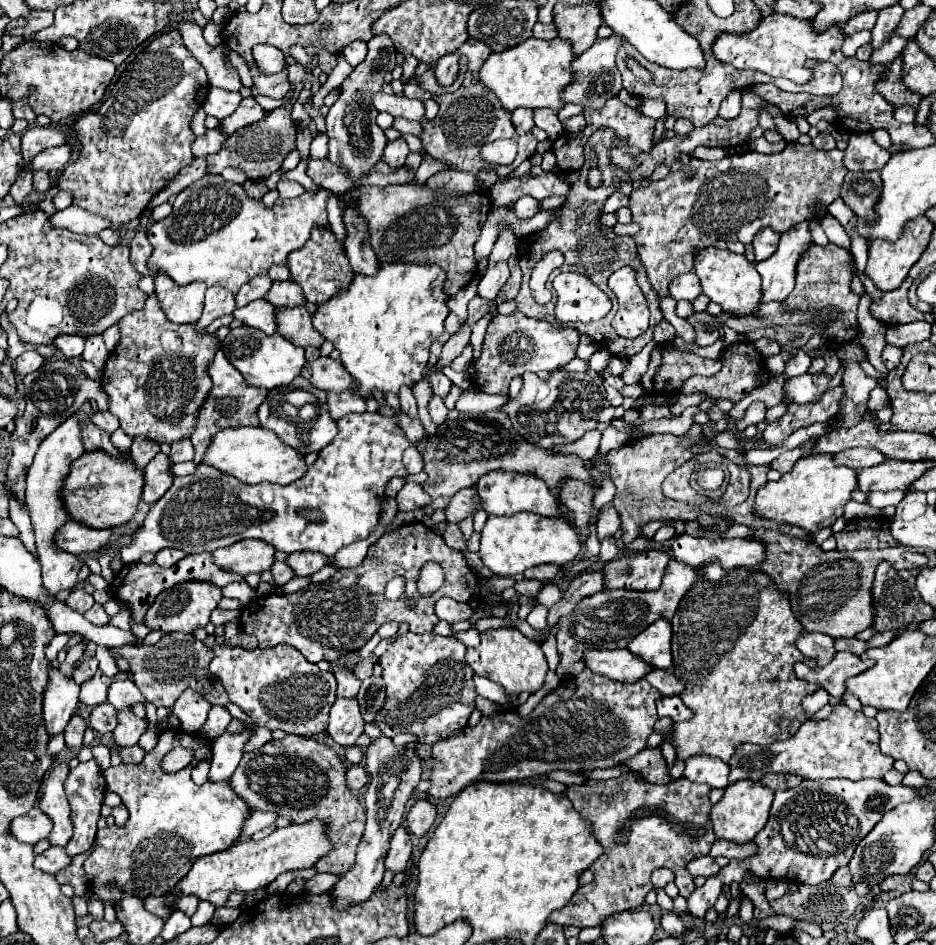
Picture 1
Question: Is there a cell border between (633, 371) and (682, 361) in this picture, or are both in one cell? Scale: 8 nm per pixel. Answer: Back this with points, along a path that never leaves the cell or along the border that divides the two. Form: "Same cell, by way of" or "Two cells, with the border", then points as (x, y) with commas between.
Two cells, with the border (639, 383), (640, 378), (643, 376), (643, 373), (646, 373), (646, 370), (648, 369), (648, 364), (650, 363), (650, 356), (652, 350), (657, 345)

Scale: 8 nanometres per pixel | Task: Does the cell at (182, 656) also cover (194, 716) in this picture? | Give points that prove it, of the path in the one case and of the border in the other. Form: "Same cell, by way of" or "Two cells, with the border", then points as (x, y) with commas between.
Two cells, with the border (171, 709), (180, 697), (180, 694), (185, 692), (185, 689), (195, 690), (211, 705)

